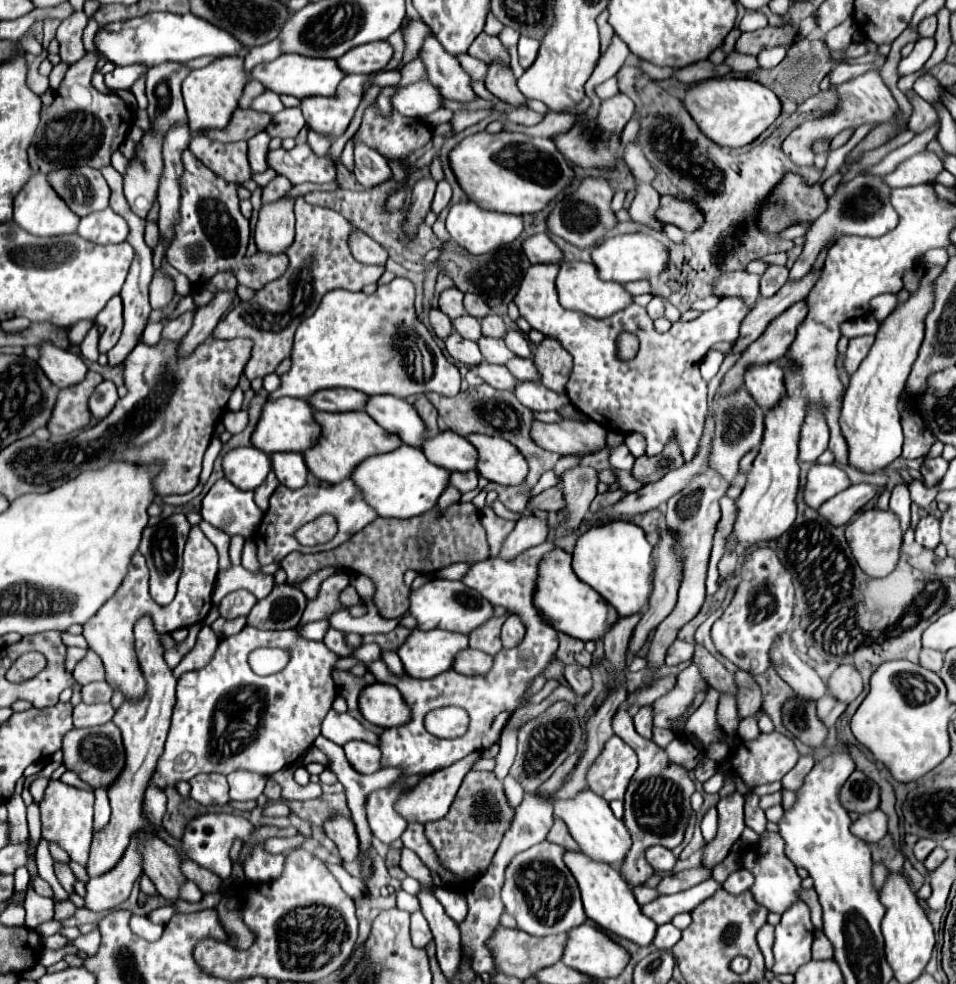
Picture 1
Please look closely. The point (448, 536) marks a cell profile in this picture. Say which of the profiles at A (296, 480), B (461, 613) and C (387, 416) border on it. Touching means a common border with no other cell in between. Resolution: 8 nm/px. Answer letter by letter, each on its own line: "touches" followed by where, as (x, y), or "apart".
A: apart
B: touches (407, 600)
C: apart

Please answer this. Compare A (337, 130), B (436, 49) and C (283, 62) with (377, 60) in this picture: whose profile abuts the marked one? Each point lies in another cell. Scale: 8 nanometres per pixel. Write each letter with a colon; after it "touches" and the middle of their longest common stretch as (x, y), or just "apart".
A: touches (358, 72)
B: apart
C: touches (341, 67)

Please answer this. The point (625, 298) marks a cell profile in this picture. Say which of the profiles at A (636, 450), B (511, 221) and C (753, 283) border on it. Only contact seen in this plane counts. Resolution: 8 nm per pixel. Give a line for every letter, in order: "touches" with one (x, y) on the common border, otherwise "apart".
A: apart
B: apart
C: apart

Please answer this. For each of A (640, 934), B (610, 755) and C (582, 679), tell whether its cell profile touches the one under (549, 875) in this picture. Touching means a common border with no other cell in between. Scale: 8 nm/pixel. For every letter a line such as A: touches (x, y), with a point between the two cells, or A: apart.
A: touches (577, 884)
B: apart
C: apart

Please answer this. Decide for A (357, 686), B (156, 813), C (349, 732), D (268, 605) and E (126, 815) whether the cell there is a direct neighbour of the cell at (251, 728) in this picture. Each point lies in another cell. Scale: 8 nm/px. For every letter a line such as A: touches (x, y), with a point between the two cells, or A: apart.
A: touches (334, 682)
B: touches (157, 785)
C: touches (322, 719)
D: touches (272, 629)
E: touches (167, 732)

